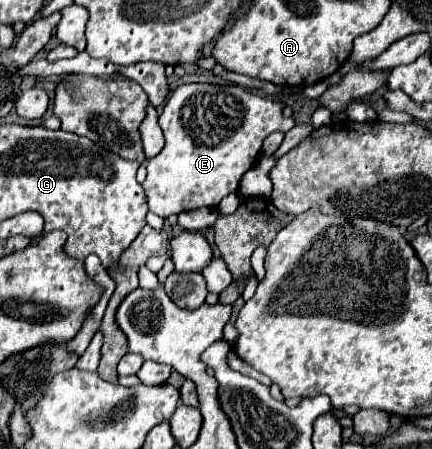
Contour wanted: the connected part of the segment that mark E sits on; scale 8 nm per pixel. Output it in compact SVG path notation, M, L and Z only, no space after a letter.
M189 83L177 87L163 105L159 115L159 127L165 135L163 151L153 157L147 165L147 179L143 181L149 211L167 219L181 211L191 211L199 207L217 207L219 201L237 191L239 181L245 171L249 171L259 159L261 143L273 131L286 133L295 126L293 117L283 117L283 103L267 97L257 97L239 85L209 85L209 83Z

